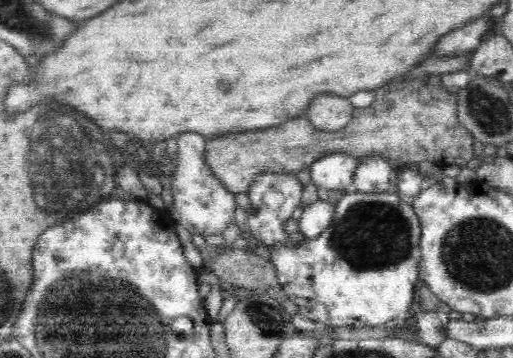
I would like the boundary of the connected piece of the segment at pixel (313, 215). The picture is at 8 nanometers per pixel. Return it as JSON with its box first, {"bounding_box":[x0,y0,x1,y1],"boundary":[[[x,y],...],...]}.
{"bounding_box":[298,201,335,240],"boundary":[[[319,201],[313,202],[303,209],[301,218],[298,219],[300,233],[304,235],[304,240],[316,239],[335,217],[335,205],[332,203]]]}

